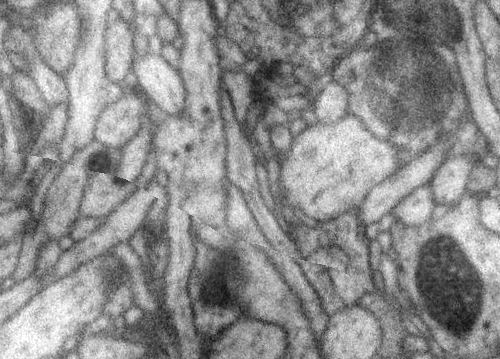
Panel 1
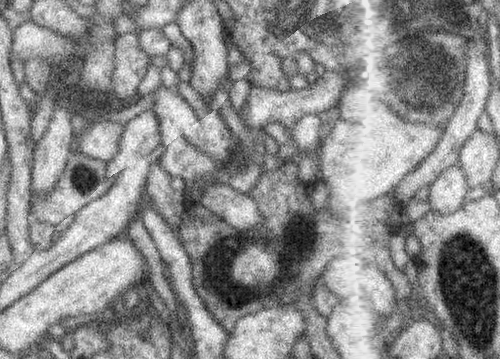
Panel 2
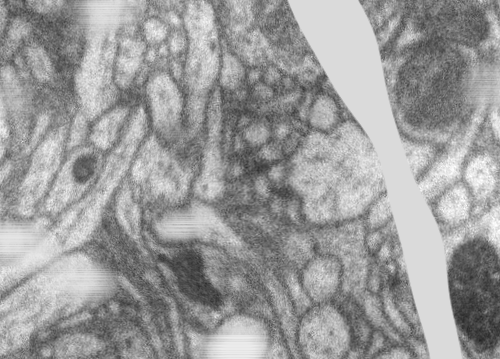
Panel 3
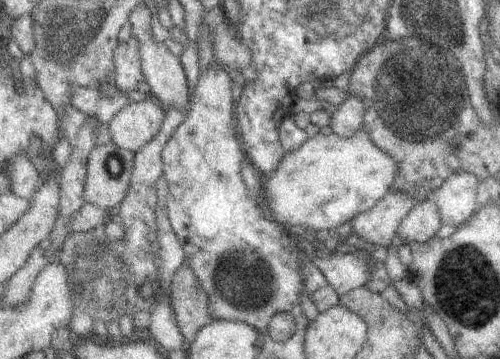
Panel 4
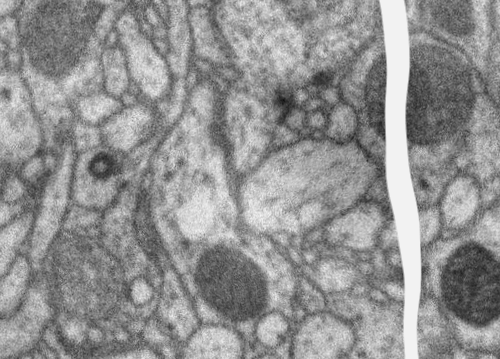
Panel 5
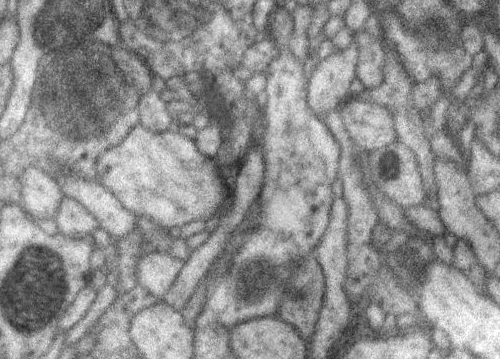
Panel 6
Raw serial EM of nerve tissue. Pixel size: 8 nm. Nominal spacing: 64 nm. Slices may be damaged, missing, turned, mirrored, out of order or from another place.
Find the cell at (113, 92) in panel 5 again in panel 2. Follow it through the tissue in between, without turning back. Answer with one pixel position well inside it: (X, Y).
(130, 62)

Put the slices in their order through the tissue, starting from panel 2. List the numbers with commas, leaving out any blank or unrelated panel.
2, 3, 1, 6, 4, 5

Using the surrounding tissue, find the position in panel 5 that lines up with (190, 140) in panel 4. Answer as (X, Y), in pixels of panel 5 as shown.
(178, 142)

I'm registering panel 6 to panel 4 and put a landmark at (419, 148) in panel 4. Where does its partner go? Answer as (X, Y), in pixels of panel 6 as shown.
(80, 148)

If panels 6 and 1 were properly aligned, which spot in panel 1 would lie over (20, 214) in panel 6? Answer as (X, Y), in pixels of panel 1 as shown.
(464, 204)

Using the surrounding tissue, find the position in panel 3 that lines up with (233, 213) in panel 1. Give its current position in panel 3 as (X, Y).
(209, 231)

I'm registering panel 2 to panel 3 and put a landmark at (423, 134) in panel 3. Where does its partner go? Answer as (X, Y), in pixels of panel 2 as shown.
(420, 123)

